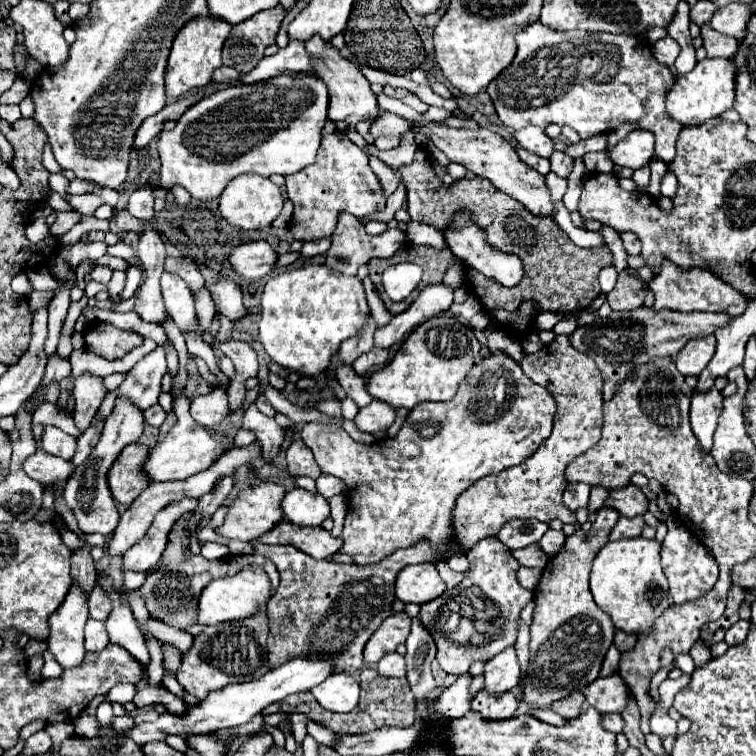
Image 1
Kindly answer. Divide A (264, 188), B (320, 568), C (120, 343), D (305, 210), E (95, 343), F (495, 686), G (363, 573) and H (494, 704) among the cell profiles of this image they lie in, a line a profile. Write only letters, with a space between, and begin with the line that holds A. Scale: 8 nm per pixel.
A
B G
C E
D
F
H

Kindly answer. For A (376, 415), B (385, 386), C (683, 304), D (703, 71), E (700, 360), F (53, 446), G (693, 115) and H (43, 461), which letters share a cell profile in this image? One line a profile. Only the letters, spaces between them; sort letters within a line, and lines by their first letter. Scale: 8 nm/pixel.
A
B
C
D G
E
F
H

